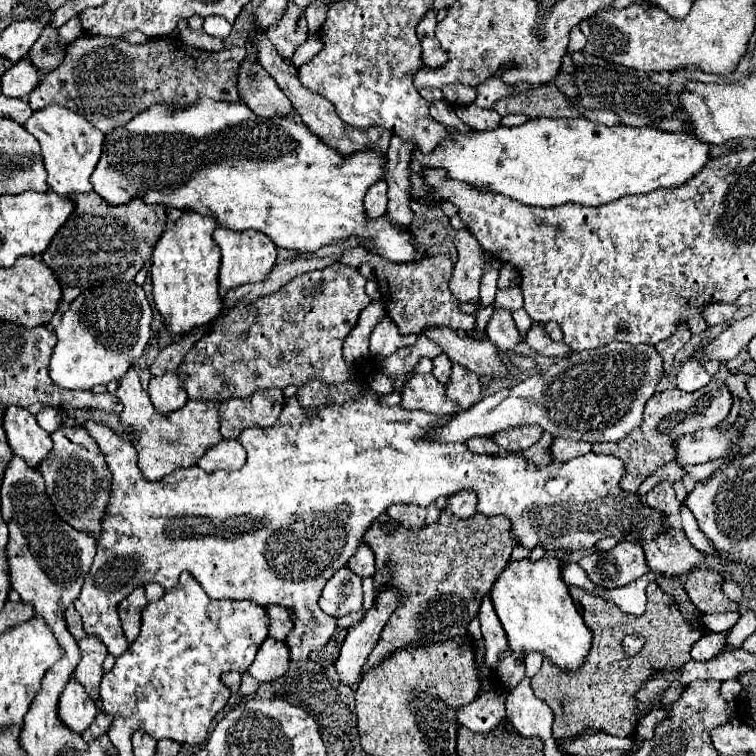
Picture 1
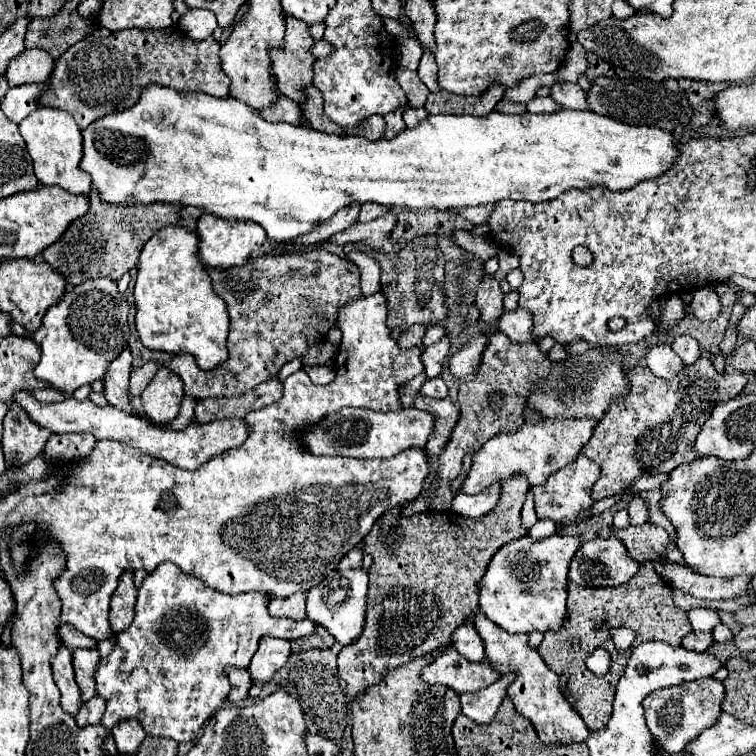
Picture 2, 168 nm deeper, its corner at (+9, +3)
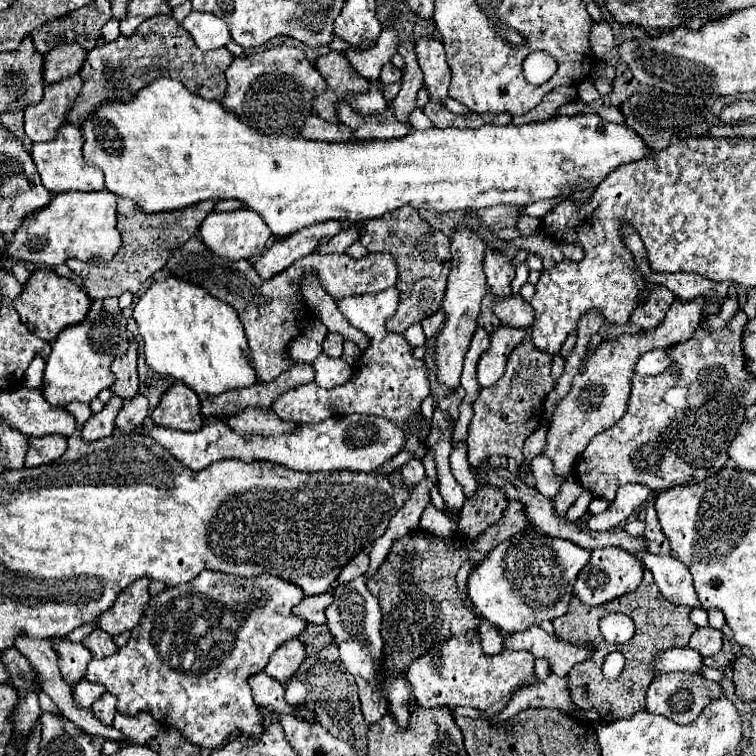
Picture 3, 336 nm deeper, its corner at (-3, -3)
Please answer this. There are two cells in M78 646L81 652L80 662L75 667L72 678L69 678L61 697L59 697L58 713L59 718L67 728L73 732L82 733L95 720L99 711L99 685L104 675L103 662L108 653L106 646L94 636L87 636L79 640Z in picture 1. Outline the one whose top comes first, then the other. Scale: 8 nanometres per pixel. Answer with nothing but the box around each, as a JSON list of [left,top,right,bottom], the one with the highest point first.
[[72,636,108,702],[58,678,98,733]]

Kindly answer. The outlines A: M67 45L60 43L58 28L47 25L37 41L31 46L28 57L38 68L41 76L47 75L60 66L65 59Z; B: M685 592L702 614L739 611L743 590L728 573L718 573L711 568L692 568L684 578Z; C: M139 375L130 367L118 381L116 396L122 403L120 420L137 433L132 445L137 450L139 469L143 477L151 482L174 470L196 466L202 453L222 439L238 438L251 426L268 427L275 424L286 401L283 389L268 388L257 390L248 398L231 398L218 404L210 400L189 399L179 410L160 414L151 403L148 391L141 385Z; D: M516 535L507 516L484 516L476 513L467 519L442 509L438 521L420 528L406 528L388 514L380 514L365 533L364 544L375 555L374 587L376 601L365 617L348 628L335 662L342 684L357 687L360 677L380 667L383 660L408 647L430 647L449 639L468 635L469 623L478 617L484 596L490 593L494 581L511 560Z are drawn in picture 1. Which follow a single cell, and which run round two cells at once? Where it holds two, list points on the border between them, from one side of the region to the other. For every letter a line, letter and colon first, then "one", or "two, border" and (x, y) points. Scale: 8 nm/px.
A: one
B: two, border (720, 573), (722, 591), (737, 603)
C: two, border (217, 404), (219, 432), (222, 438)
D: two, border (376, 595), (390, 586), (397, 594), (397, 601), (360, 668), (360, 676)

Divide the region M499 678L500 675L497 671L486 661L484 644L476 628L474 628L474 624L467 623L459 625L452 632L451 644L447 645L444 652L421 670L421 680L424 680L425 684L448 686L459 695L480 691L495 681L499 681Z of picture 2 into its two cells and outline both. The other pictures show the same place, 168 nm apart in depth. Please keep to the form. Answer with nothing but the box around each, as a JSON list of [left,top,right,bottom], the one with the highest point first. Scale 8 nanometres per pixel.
[[451,623,485,663],[421,644,500,695]]

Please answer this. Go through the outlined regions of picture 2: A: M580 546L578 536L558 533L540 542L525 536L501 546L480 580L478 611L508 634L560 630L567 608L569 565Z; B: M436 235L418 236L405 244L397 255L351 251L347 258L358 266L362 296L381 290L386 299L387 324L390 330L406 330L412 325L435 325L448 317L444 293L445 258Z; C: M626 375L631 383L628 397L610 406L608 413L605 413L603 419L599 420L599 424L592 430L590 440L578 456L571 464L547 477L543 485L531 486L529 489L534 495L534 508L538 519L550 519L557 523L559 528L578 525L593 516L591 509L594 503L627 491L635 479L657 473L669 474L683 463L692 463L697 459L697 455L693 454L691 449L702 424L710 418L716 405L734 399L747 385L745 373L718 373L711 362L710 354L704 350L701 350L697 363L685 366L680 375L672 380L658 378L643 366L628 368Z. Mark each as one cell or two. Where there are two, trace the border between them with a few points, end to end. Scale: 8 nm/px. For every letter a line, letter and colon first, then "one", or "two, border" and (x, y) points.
A: one
B: two, border (370, 253), (370, 256), (380, 269), (379, 283), (381, 289)
C: two, border (581, 452), (591, 458), (600, 468), (599, 476), (590, 489), (590, 496), (597, 501)

